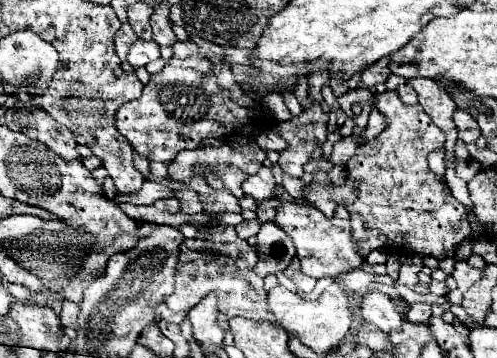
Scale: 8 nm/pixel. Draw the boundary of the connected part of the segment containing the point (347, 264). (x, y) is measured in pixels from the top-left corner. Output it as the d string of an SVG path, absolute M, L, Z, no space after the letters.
M282 203L276 207L274 223L292 237L300 267L310 277L338 277L364 265L364 259L354 251L354 243L350 239L350 213L342 205L336 207L334 217L326 217L320 209L310 205Z

